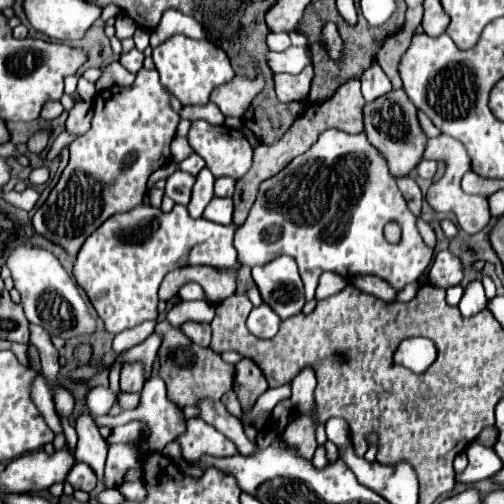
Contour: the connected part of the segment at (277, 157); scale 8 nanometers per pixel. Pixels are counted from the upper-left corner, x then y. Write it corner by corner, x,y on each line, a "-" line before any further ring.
349,79
347,83
343,83
333,97
329,97
323,103
317,105
307,105
305,111
301,113
301,117
297,117
297,121
293,121
291,129
283,133
283,137
279,141
275,141
273,145
265,145
259,143
253,149
253,165
249,169
249,173
245,173
245,177
241,177
235,185
235,193
233,193
233,203
235,203
235,213
233,213
233,223
235,225
243,225
255,197
257,197
257,185
269,177
273,177
275,173
279,173
293,157
305,153
315,141
317,137
325,131
325,129
343,129
345,133
361,133
363,131
363,105
365,99
361,95
361,83
355,79

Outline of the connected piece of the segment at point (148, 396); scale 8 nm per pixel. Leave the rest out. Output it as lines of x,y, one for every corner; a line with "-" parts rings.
155,361
153,377
151,377
151,379
145,383
145,387
143,387
141,403
139,403
139,407
137,407
137,409
133,409
133,411
123,411
123,413
121,413
121,415
117,415
117,417
105,417
105,415
103,415
103,417
96,419
96,424
98,427
115,427
115,425
129,423
129,421
133,421
133,419
139,419
139,421
143,421
143,423
147,423
147,425
149,425
150,437
147,439
148,451
161,453
164,447
169,442
172,442
173,437
177,437
179,433
183,433
183,431
185,431
185,417
183,417
181,409
179,409
175,403
171,403
171,401
167,399
165,383
163,383
163,381
161,381
161,377
157,375
157,371
159,371
159,361

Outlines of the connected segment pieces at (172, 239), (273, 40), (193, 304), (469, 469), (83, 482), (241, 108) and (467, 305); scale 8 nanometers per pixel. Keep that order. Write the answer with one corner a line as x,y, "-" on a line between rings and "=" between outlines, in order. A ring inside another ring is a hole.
139,205
109,217
85,239
73,263
73,277
87,293
97,315
103,319
105,329
109,333
119,333
147,319
157,319
157,289
169,271
183,265
235,267
235,229
233,223
219,225
203,217
193,219
183,205
175,205
171,213
=
269,33
267,35
267,47
271,51
285,51
291,45
291,39
287,33
=
181,301
167,313
167,321
179,327
183,321
205,321
213,319
213,305
207,301
=
477,441
469,445
466,454
469,465
465,467
463,473
455,473
457,481
475,483
475,481
481,481
481,479
487,479
487,477
495,475
501,469
501,459
497,457
497,453
489,447
483,447
=
75,463
75,467
69,471
67,481
73,485
73,489
81,489
81,491
93,491
97,485
97,477
93,473
93,469
89,469
89,465
85,463
=
236,75
233,81
213,89
209,99
219,107
219,111
225,116
241,118
264,86
265,79
261,75
254,80
=
473,279
465,291
463,291
463,297
459,301
459,311
463,317
471,317
473,313
479,313
481,309
485,309
487,305
487,297
485,297
485,291
483,291
483,285
479,279

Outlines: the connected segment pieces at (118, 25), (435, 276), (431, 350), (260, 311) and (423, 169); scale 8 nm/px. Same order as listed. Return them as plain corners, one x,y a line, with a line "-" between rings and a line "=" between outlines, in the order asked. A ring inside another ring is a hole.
117,15
117,21
115,21
115,37
117,39
127,39
127,37
133,37
133,33
135,33
135,29
137,29
137,25
135,25
135,21
131,19
131,17
127,17
127,15
=
441,251
437,253
433,267
429,271
429,283
441,289
449,289
453,285
459,285
459,281
463,279
463,265
461,261
451,255
449,251
=
425,337
404,339
395,351
395,359
413,359
413,373
425,373
435,357
435,345
=
265,303
255,307
247,317
247,329
255,337
273,337
279,331
279,323
281,323
281,319
=
419,161
419,165
417,165
417,169
415,169
415,173
419,175
419,177
423,177
423,179
431,179
433,175
435,175
435,169
437,169
437,163
435,161

